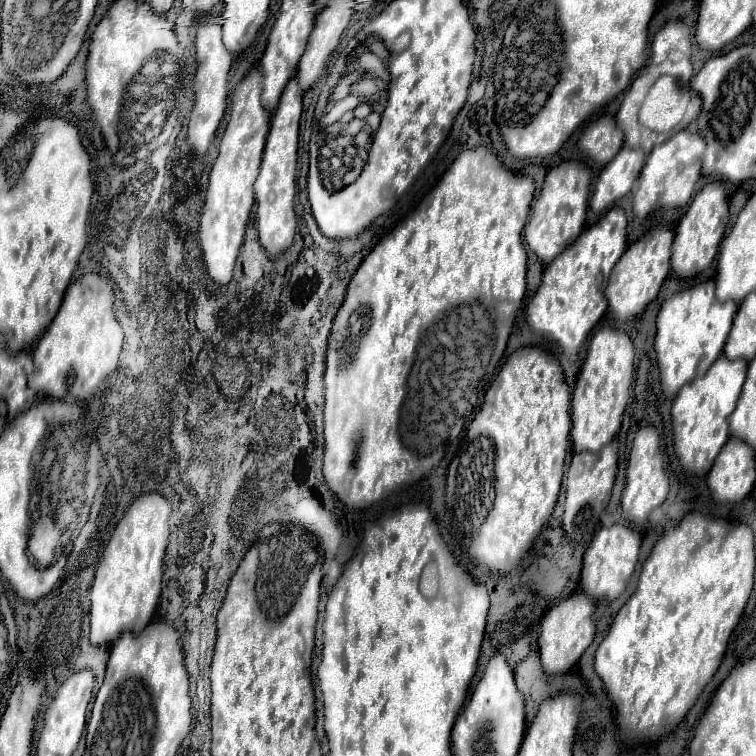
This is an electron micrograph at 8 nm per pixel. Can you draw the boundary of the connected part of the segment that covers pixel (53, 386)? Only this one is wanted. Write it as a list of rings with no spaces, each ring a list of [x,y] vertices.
[[[85,274],[67,288],[59,314],[53,318],[43,338],[39,338],[33,350],[35,372],[29,386],[39,394],[57,400],[87,400],[117,368],[121,342],[123,328],[115,320],[113,292],[107,280],[99,274]]]

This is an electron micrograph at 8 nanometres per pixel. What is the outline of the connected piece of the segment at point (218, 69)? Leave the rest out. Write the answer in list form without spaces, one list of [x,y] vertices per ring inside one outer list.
[[[203,20],[197,30],[195,38],[197,46],[197,74],[195,74],[195,104],[191,110],[189,118],[189,130],[187,130],[187,142],[197,154],[205,154],[217,128],[219,122],[225,114],[227,108],[227,78],[229,78],[229,68],[231,68],[231,52],[223,46],[221,40],[221,24],[215,20]]]

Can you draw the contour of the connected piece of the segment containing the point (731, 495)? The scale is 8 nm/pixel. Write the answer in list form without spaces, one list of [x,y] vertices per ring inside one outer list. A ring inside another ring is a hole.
[[[729,438],[715,458],[707,484],[713,498],[723,504],[747,498],[755,484],[755,450],[739,438]]]

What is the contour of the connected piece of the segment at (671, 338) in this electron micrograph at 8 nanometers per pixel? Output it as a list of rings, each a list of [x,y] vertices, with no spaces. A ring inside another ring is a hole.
[[[713,280],[677,292],[663,302],[657,316],[655,352],[661,390],[667,398],[675,398],[675,394],[685,384],[689,384],[695,376],[705,374],[711,368],[711,364],[723,354],[723,346],[731,330],[735,310],[737,310],[735,302],[719,302],[715,298]]]

